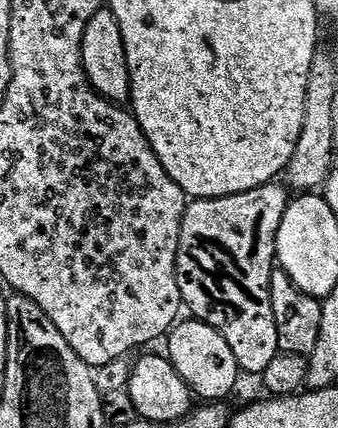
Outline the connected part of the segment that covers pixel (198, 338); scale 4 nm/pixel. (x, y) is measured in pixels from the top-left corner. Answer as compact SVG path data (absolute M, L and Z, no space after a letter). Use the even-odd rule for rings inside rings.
M198 321L180 322L176 324L167 337L167 357L175 370L185 378L185 384L189 386L194 396L202 400L217 401L220 395L229 395L237 387L237 375L239 368L235 354L228 347L227 341L220 332L209 327L206 323ZM213 398L213 399L209 399Z

